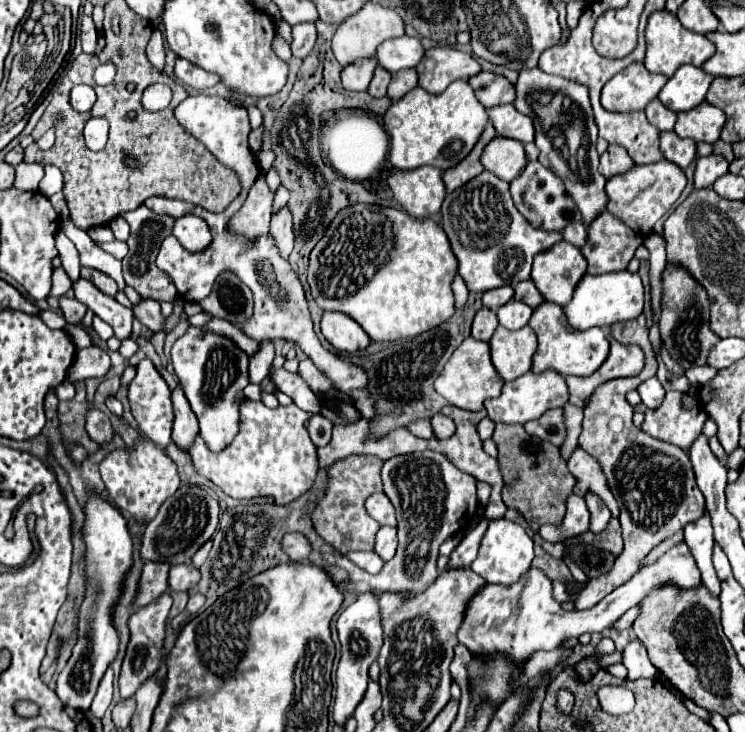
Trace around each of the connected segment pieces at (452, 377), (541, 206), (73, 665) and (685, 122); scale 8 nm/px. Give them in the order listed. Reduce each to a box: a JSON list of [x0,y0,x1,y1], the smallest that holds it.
[[434,338,504,412],[510,162,582,232],[56,496,132,710],[674,102,726,144]]

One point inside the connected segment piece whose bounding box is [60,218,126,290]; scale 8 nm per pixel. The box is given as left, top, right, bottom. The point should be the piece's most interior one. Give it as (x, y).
(91, 255)

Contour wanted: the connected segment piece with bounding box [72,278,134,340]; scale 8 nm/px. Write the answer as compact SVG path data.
M78 278L74 282L74 292L76 292L76 298L86 304L96 316L100 316L104 322L108 322L112 328L114 328L114 334L116 338L120 340L126 340L130 336L130 330L132 330L132 320L134 320L134 314L132 310L124 308L122 304L118 304L114 298L106 298L106 294L102 294L98 288L94 288L88 280L84 278Z

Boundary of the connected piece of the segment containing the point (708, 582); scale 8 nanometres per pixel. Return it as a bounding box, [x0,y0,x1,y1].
[684,512,720,596]

